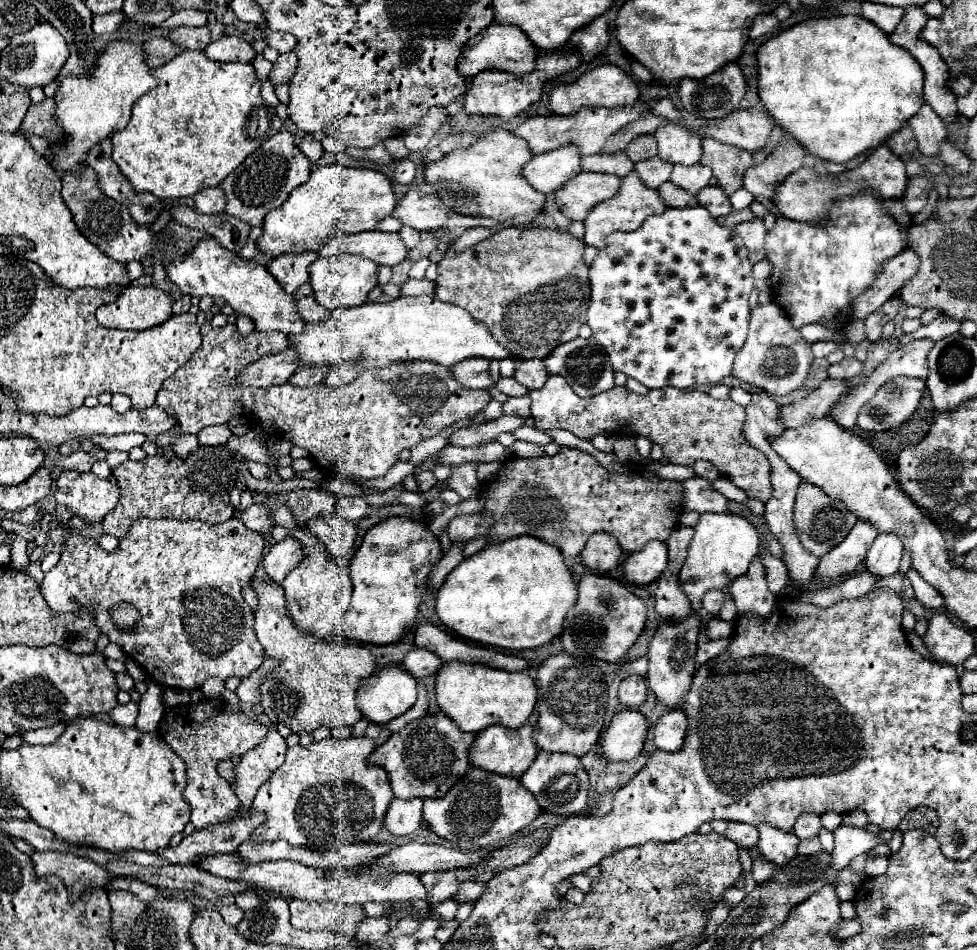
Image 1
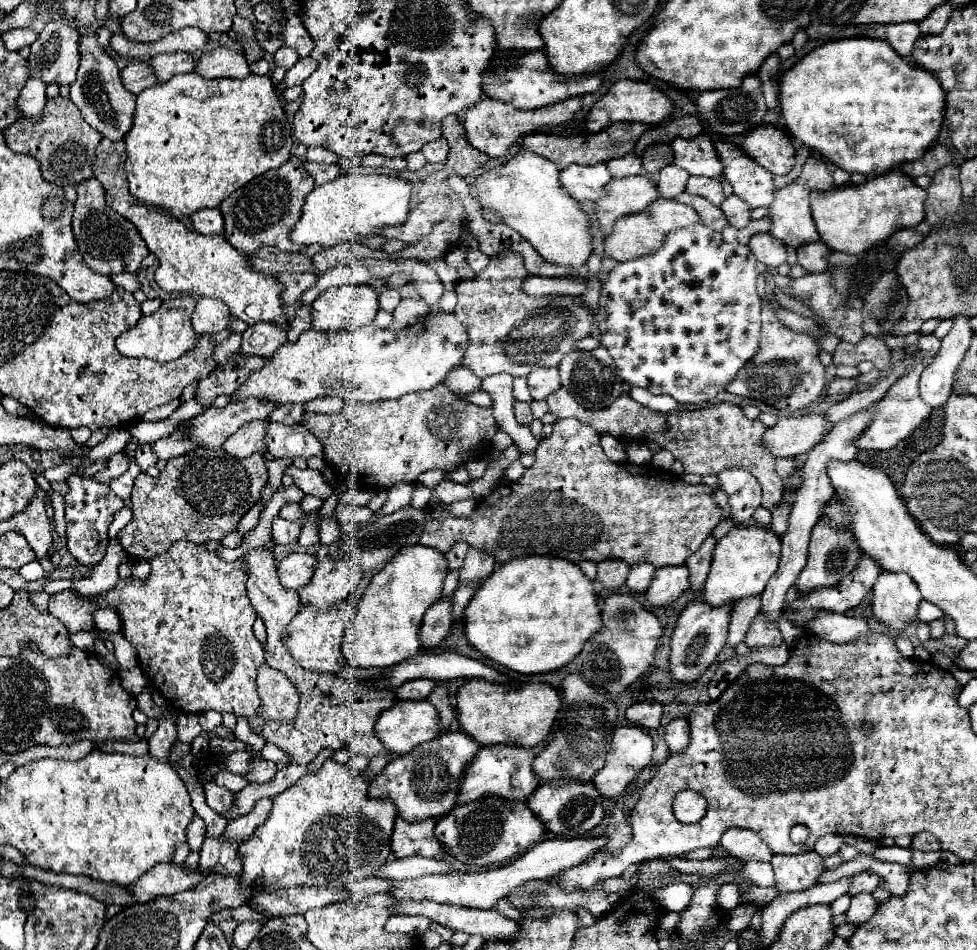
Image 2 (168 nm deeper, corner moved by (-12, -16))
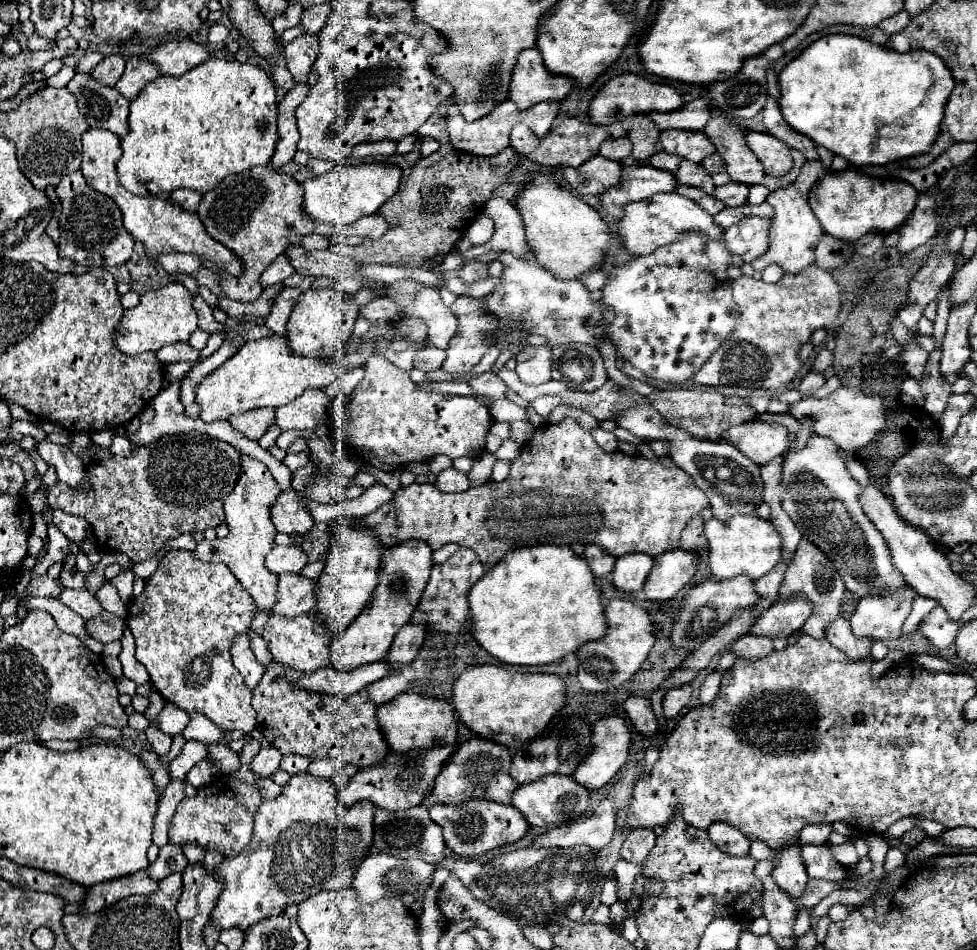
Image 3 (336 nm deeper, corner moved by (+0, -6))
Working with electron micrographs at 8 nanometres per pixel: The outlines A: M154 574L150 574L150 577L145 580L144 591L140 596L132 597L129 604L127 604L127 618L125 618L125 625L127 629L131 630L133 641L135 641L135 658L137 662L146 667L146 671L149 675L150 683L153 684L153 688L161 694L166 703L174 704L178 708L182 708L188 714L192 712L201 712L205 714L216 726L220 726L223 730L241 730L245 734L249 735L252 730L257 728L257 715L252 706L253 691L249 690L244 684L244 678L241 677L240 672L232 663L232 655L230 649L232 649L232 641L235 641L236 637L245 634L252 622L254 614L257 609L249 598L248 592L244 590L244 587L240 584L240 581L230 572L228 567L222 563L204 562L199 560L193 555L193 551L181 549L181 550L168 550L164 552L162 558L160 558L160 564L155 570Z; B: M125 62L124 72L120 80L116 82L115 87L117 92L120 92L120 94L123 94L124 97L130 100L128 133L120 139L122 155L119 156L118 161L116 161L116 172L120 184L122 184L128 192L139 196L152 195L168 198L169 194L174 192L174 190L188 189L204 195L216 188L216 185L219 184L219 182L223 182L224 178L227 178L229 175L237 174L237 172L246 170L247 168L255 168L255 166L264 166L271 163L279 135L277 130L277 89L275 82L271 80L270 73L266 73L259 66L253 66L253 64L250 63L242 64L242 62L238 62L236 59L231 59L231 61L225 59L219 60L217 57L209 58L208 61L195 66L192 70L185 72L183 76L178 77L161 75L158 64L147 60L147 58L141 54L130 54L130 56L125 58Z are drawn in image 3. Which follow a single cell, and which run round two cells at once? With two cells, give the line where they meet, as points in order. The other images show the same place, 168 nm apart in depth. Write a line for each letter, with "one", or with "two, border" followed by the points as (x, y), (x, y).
A: one
B: two, border (160, 75), (152, 79), (130, 101)

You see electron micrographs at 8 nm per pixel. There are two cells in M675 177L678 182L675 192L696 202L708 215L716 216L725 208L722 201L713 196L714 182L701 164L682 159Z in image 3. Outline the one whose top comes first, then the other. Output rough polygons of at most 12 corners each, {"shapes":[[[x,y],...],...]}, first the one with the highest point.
{"shapes":[[[682,159],[679,184],[714,195],[714,182],[701,164]],[[678,183],[675,192],[696,202],[712,217],[725,208],[700,188]]]}

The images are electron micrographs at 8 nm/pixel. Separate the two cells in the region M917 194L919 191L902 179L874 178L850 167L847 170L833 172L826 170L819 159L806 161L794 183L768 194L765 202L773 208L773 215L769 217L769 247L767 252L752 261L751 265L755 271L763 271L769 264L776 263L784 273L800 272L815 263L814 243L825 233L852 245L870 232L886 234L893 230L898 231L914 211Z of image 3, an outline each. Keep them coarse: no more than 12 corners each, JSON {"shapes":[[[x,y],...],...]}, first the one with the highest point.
{"shapes":[[[806,161],[794,183],[770,191],[769,247],[751,262],[795,273],[815,263],[825,233],[808,193],[825,171]],[[826,170],[808,205],[852,245],[898,231],[917,194],[905,180]]]}

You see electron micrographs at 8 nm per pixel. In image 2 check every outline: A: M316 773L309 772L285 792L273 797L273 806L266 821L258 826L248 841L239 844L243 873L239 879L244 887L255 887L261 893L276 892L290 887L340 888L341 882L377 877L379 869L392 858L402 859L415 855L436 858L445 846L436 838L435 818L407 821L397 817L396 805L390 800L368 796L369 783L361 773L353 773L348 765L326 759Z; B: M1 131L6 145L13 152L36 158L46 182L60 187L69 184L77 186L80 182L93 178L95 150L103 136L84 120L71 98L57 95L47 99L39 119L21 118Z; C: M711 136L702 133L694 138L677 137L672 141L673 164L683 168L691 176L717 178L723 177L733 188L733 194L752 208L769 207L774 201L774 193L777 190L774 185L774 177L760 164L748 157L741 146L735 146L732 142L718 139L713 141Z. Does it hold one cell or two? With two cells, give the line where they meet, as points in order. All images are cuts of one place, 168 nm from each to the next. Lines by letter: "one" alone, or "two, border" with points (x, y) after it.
A: two, border (397, 817), (393, 823), (389, 843), (392, 853)
B: one
C: two, border (715, 141), (714, 147), (722, 167), (721, 176)

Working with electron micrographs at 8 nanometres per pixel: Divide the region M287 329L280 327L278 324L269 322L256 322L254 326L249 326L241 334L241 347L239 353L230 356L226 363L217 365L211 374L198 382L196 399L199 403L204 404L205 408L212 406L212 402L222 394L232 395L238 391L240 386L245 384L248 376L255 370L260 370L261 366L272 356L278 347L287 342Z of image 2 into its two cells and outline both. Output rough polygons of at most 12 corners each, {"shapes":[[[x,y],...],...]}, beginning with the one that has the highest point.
{"shapes":[[[275,323],[242,332],[239,354],[269,359],[287,342]],[[230,356],[198,382],[196,399],[205,408],[232,395],[267,358]]]}

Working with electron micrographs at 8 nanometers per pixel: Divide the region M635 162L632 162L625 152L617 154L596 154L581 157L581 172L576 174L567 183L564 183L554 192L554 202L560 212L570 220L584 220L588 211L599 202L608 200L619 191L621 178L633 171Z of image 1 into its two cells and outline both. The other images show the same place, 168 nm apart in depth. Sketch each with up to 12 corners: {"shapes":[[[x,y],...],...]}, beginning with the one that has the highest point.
{"shapes":[[[625,152],[581,157],[581,172],[624,178],[633,171]],[[579,172],[554,192],[570,220],[619,191],[613,174]]]}

